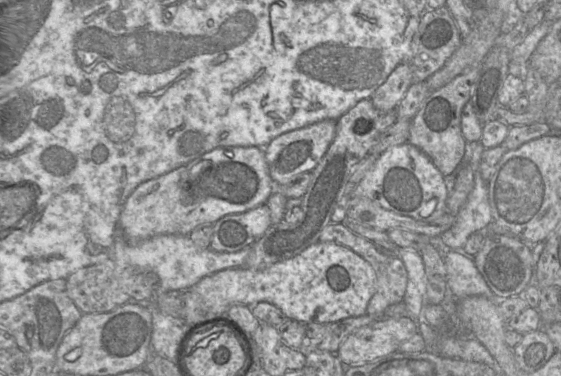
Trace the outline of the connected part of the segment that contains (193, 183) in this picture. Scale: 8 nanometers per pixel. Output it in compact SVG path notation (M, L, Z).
M217 147L158 177L140 183L127 197L119 215L119 226L131 241L157 235L188 236L202 224L251 210L266 203L274 191L264 148Z

